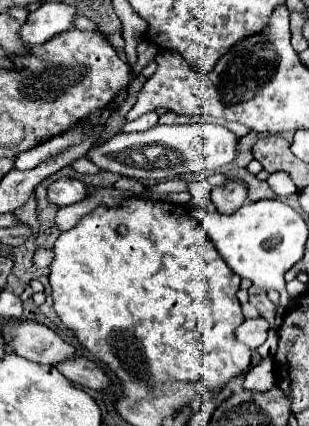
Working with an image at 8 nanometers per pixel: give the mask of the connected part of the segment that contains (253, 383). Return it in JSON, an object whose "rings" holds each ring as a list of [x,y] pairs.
{"rings":[[[263,358],[255,368],[245,374],[243,386],[247,390],[267,390],[275,384],[275,362],[273,358]]]}

